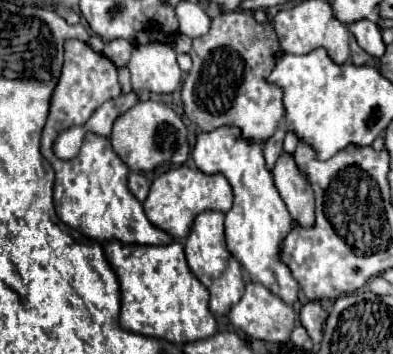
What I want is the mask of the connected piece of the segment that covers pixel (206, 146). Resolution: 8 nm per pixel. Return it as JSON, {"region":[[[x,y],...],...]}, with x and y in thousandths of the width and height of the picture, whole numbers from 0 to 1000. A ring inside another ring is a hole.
{"region":[[[567,353],[532,376],[501,376],[486,444],[517,489],[557,483],[593,528],[598,568],[588,596],[573,607],[578,703],[628,760],[639,794],[659,794],[684,822],[700,822],[700,833],[710,833],[725,856],[746,862],[756,850],[761,799],[740,777],[735,754],[720,749],[705,726],[720,664],[730,664],[730,653],[740,647],[740,607],[695,517],[690,483],[674,472],[664,410],[613,387],[613,364],[593,353]]]}

